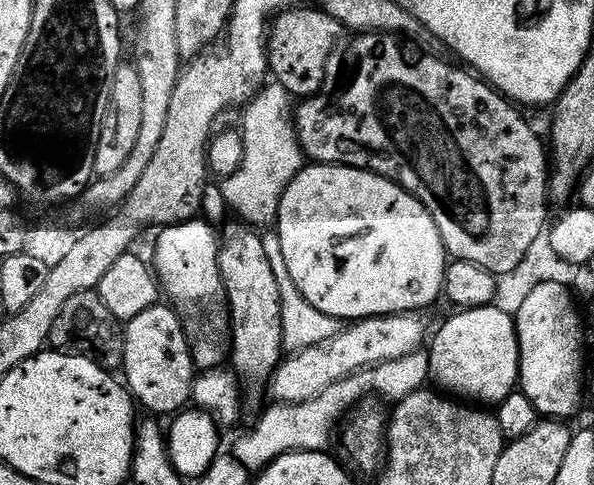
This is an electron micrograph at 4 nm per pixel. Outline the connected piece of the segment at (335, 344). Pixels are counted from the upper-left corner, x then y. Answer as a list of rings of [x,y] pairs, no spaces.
[[[421,312],[407,314],[377,314],[373,318],[358,318],[350,321],[346,328],[338,329],[335,336],[319,340],[307,348],[282,357],[267,387],[278,403],[305,402],[319,396],[323,388],[331,388],[339,380],[377,366],[381,362],[390,362],[407,356],[413,350],[422,349],[425,338],[425,317]]]

